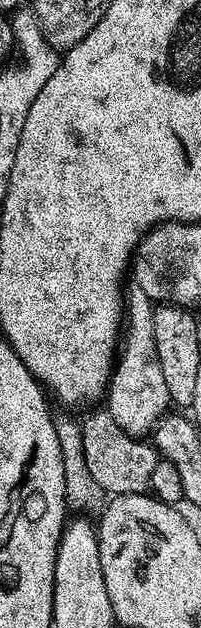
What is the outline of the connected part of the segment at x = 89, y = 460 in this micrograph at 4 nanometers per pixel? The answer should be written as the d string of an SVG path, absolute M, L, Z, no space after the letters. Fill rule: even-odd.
M105 411L81 418L83 459L101 492L106 495L147 492L152 467L160 460L159 450L149 440L128 435Z

